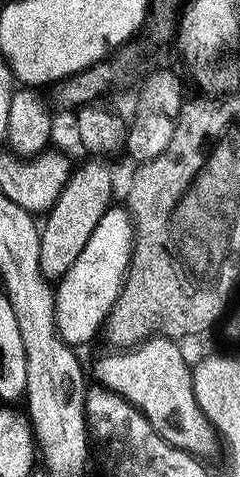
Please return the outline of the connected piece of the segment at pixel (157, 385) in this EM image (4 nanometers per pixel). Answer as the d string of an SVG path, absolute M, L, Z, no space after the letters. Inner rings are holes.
M147 338L146 341L138 343L137 346L133 348L122 348L117 352L110 352L114 354L106 354L102 359L99 360L98 363L94 366L94 378L99 387L110 390L113 394L121 394L122 397L127 398L129 402L134 405L147 420L150 421L150 427L154 429L158 435L164 440L168 440L168 444L172 444L176 448L180 448L181 450L187 450L189 454L193 454L197 456L199 459L206 460L206 457L209 456L210 453L213 452L214 446L216 450L216 435L214 432L214 427L207 422L204 415L202 415L202 409L198 407L196 404L196 400L194 399L194 376L191 370L191 367L187 364L186 367L186 358L182 355L182 350L177 341L173 338Z

